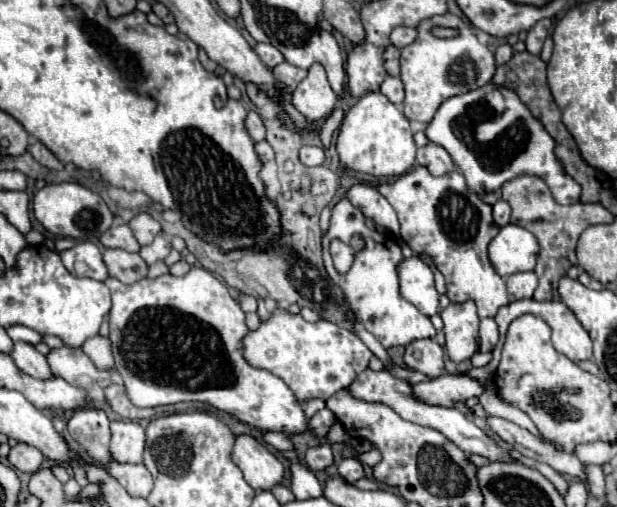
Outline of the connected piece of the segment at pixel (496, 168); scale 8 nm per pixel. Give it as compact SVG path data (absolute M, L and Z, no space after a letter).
M486 84L448 98L428 124L426 136L452 156L452 162L462 170L468 188L478 196L498 192L504 182L528 174L540 176L550 186L558 204L574 204L580 198L580 184L566 174L564 164L554 154L554 138L544 130L540 120L530 114L516 92L508 88Z

